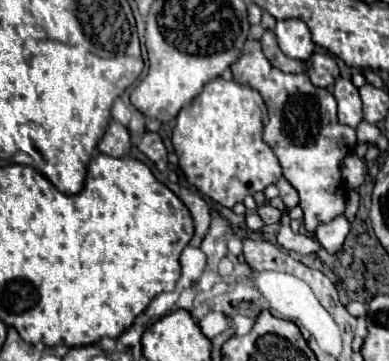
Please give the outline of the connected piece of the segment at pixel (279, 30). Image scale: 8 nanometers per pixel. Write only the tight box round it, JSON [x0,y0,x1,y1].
[276,19,314,61]

